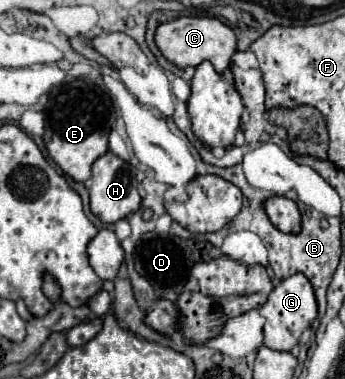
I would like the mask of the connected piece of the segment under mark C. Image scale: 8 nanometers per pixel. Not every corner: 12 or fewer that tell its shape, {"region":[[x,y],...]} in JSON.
{"region":[[177,18],[155,32],[177,68],[223,74],[237,36],[217,18]]}

